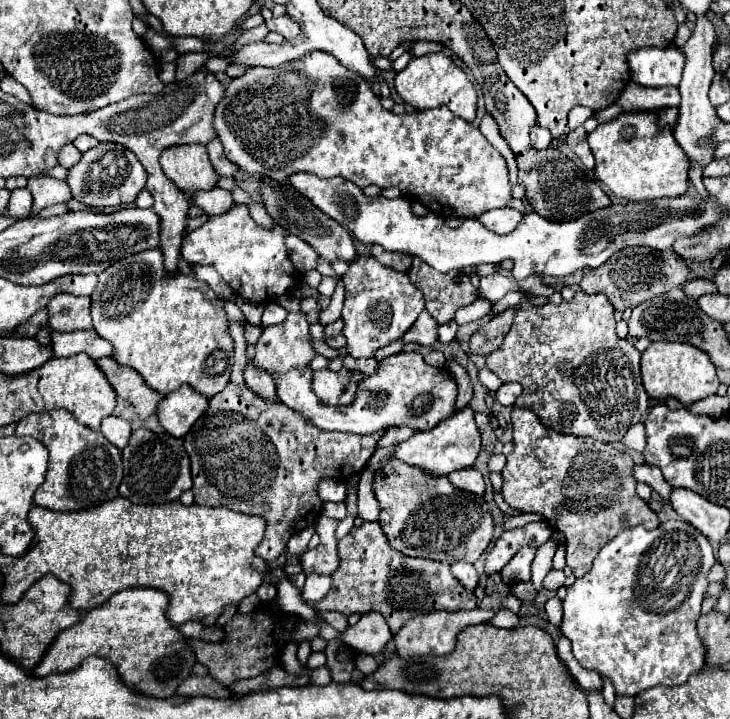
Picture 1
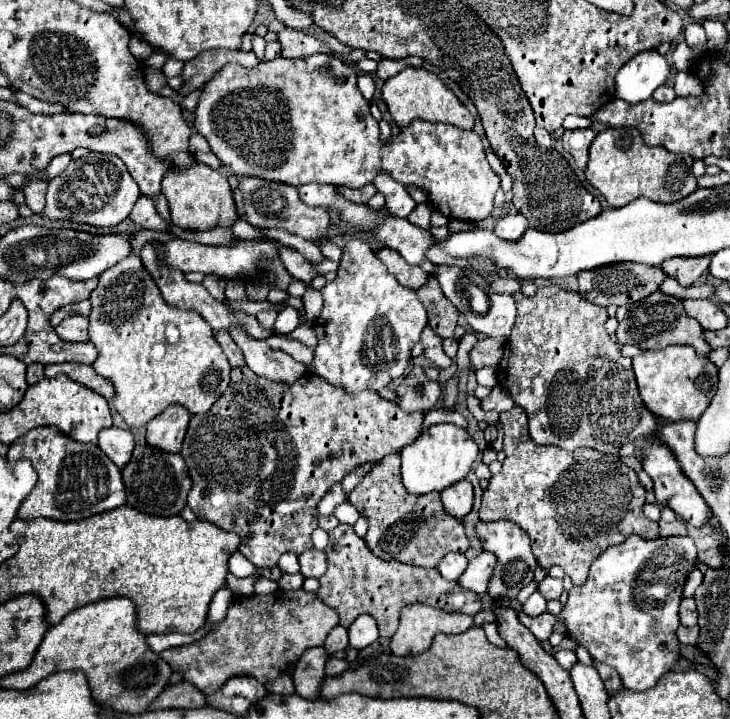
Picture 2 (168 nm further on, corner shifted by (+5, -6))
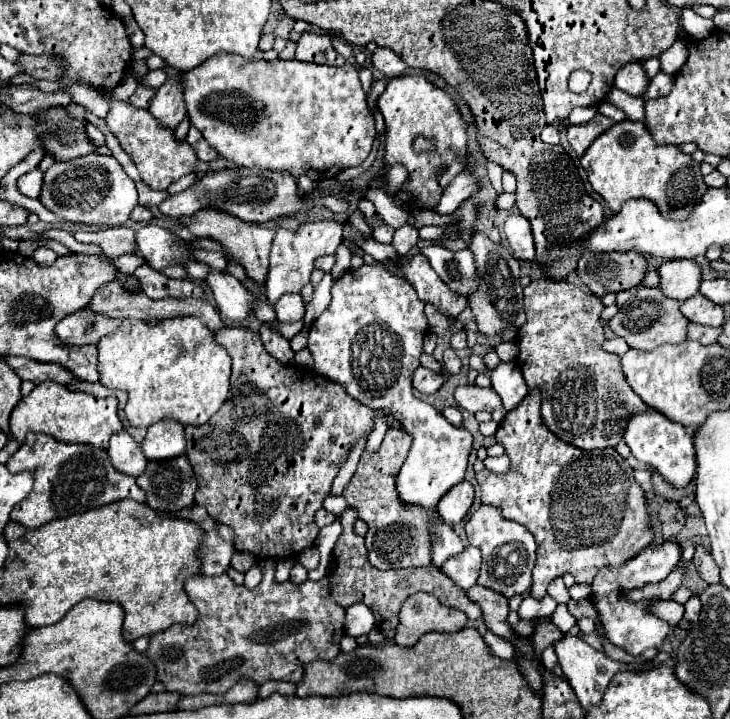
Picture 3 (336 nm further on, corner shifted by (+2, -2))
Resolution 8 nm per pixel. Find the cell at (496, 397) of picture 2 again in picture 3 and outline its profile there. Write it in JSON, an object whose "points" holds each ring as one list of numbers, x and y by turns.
{"points":[[460,386,454,392,454,398,458,402,460,408,468,410,468,412,494,412,496,408,500,408,502,400,496,394,496,390,492,388,478,388,478,386]]}

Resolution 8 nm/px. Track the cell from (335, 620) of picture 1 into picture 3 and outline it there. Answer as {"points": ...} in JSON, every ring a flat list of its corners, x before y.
{"points":[[260,560,262,582,248,590,246,586,234,584,228,574,220,576,194,576,186,580,188,598,198,608,198,620,190,626,172,626,150,638,148,656,154,660,158,670,158,680,164,682,166,690,186,694,214,692,224,694,242,678,252,678,256,684,268,680,286,680,298,684,304,676,304,666,314,660,332,660,340,652,340,640,344,636,344,608,338,606,328,590,326,578,318,582,306,580,304,584,276,582,274,570,276,560]]}

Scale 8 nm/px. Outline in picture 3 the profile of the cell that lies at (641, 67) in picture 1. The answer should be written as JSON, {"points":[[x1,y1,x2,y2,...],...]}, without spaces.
{"points":[[630,62,618,70,614,86,628,92,630,96,642,98,650,86,650,78,648,78,648,74,640,62]]}

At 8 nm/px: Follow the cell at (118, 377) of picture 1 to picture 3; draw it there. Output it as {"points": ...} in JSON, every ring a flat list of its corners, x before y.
{"points":[[6,356,6,360,22,380,32,380,34,384,40,384,44,380,56,380,60,384,80,382,78,376,74,376,70,370,62,368,60,364,38,364,36,360,18,360,12,356]]}

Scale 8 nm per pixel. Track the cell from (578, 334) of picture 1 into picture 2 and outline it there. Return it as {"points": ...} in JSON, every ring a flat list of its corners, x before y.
{"points":[[539,286,535,296,523,296,521,292,515,292,513,294,515,298,515,304,517,304,517,320,515,320,515,326,513,326,513,332,509,336,509,348,505,352,505,360,499,368,499,380,501,380,501,386,509,388,509,394,513,398,513,402,517,406,521,406,527,416,529,416,529,434,531,438,537,442,537,444,553,444,553,446,559,446,563,450,575,450,575,448,597,448,599,452,605,452,605,454,617,454,619,448,627,442,635,442,637,438,641,436,651,436,651,432,657,430,657,424,655,424,655,416,645,408,641,396,639,396,639,390,637,390,637,382,635,382,635,376,633,376,633,368,631,368,631,358,625,358,619,350,619,344,607,334,605,330,605,320,607,320,607,310,601,308,601,306,595,306,587,300,583,300,577,292,569,292,569,290,563,290,559,286]]}

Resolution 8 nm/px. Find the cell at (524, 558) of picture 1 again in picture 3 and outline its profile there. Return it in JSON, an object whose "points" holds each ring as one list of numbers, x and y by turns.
{"points":[[482,504,466,522,466,536,472,546,482,550,482,570,478,584,502,592,506,598,524,594,532,586,532,568,536,562,536,542,528,528,512,520,504,520,494,506]]}

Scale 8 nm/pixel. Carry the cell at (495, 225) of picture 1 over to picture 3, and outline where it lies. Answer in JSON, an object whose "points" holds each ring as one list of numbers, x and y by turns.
{"points":[[510,214,504,224,504,234,514,250,514,256,520,260,534,260,536,250,534,250,534,240,532,240,532,230,530,222,522,214]]}

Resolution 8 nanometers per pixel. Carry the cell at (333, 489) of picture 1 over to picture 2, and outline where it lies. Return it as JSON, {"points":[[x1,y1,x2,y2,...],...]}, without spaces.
{"points":[[343,502,335,508,335,516,339,522,347,522,349,525,354,525,359,518,359,512,355,512,355,508,349,502]]}

